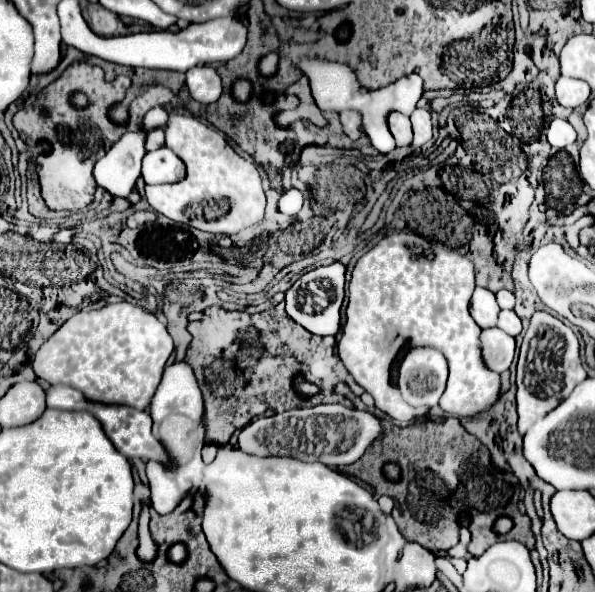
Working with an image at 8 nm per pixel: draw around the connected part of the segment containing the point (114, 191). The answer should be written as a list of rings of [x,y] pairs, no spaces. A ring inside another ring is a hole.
[[[145,131],[125,133],[97,163],[95,181],[113,197],[129,197],[141,173],[141,159],[145,155]]]

